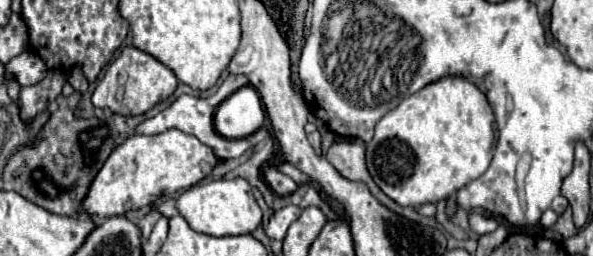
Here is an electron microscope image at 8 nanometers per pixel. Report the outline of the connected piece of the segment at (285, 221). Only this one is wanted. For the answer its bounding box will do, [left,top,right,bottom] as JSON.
[266,204,300,240]

